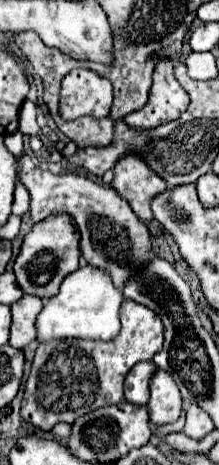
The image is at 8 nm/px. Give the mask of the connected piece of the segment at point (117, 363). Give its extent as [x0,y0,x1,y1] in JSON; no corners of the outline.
[20,300,164,432]

